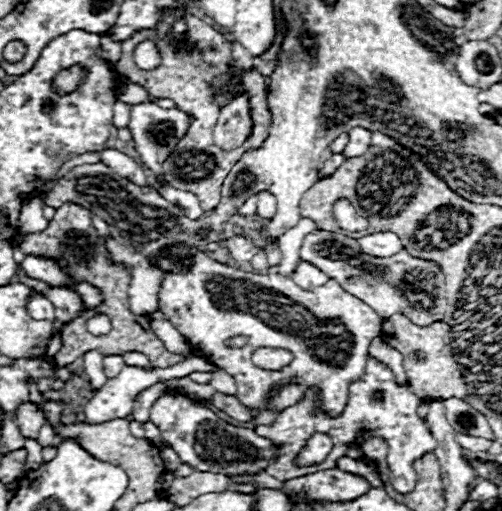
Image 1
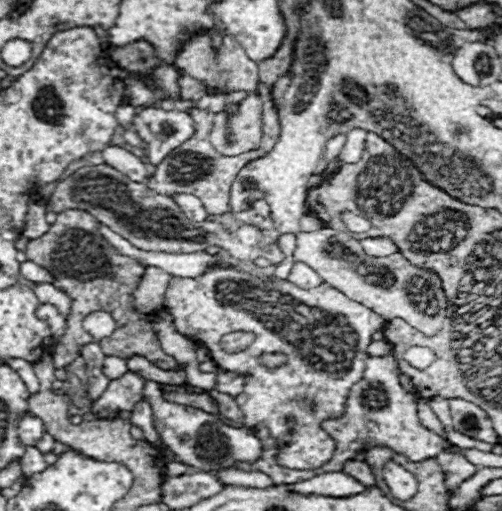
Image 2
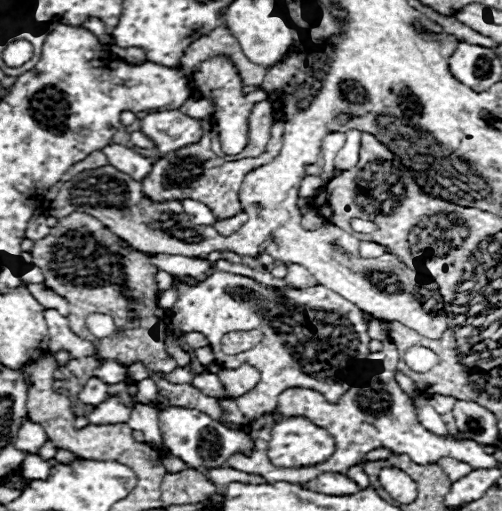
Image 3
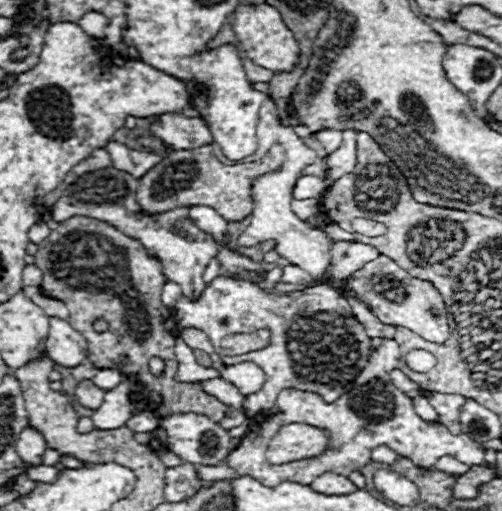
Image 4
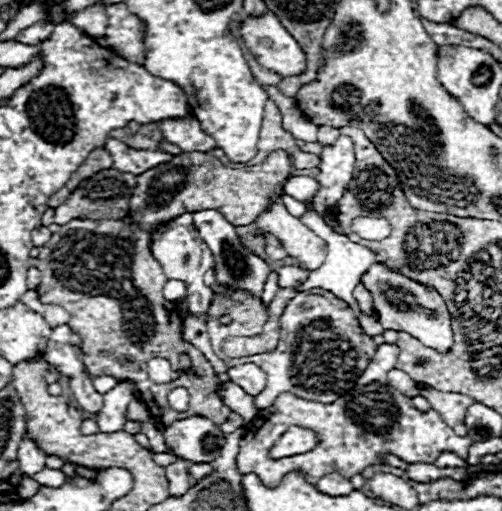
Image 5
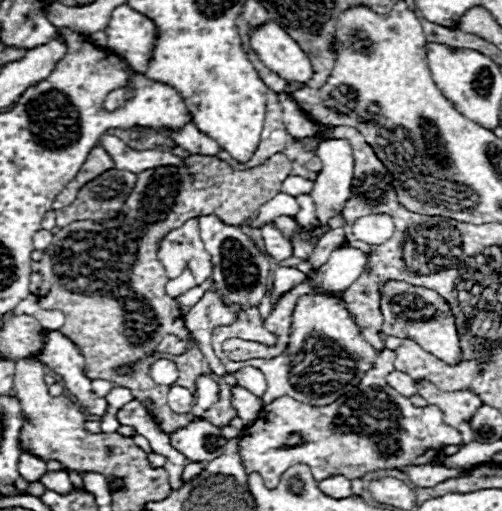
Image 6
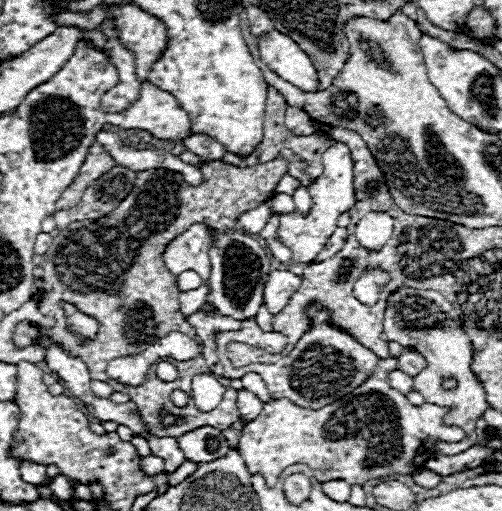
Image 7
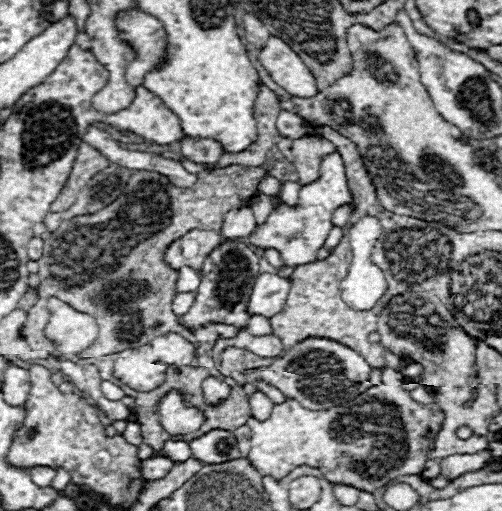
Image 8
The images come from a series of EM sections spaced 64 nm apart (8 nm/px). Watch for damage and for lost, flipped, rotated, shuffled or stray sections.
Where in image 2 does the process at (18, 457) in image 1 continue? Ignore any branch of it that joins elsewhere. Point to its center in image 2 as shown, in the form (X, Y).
(7, 478)

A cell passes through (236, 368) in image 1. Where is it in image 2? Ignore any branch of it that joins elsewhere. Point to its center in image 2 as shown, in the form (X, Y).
(326, 336)

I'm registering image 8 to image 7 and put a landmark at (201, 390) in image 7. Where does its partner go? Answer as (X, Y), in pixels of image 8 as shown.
(209, 390)

